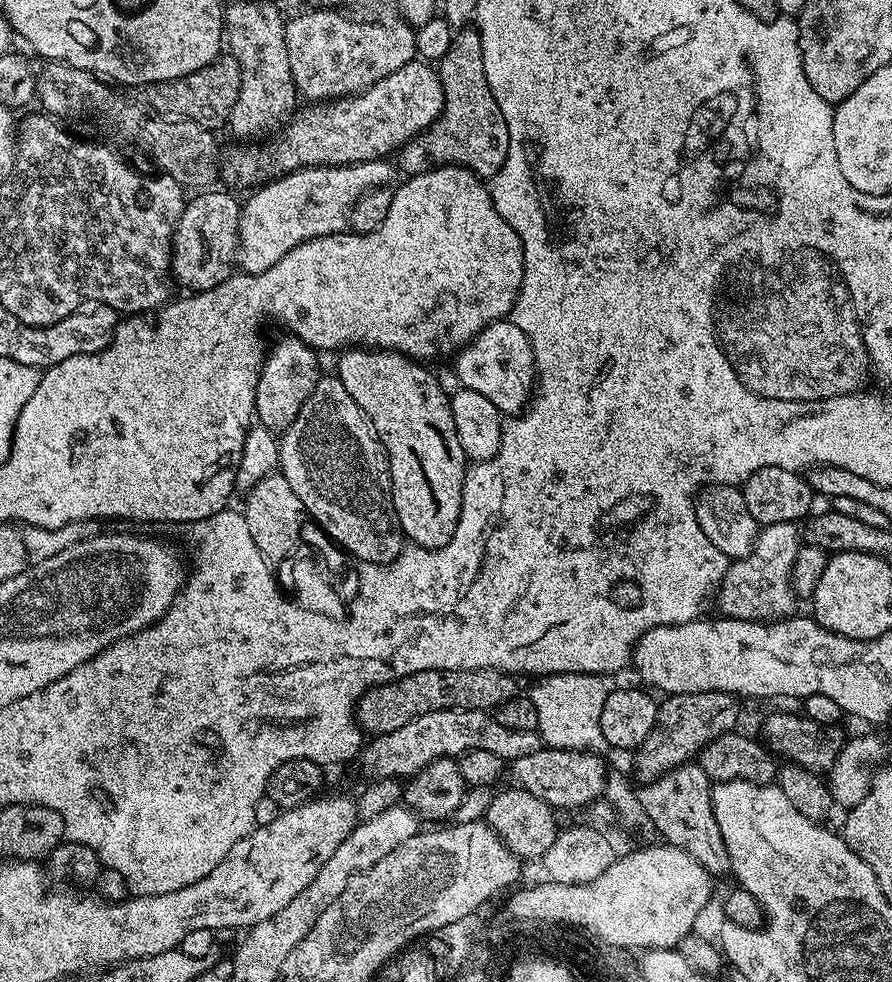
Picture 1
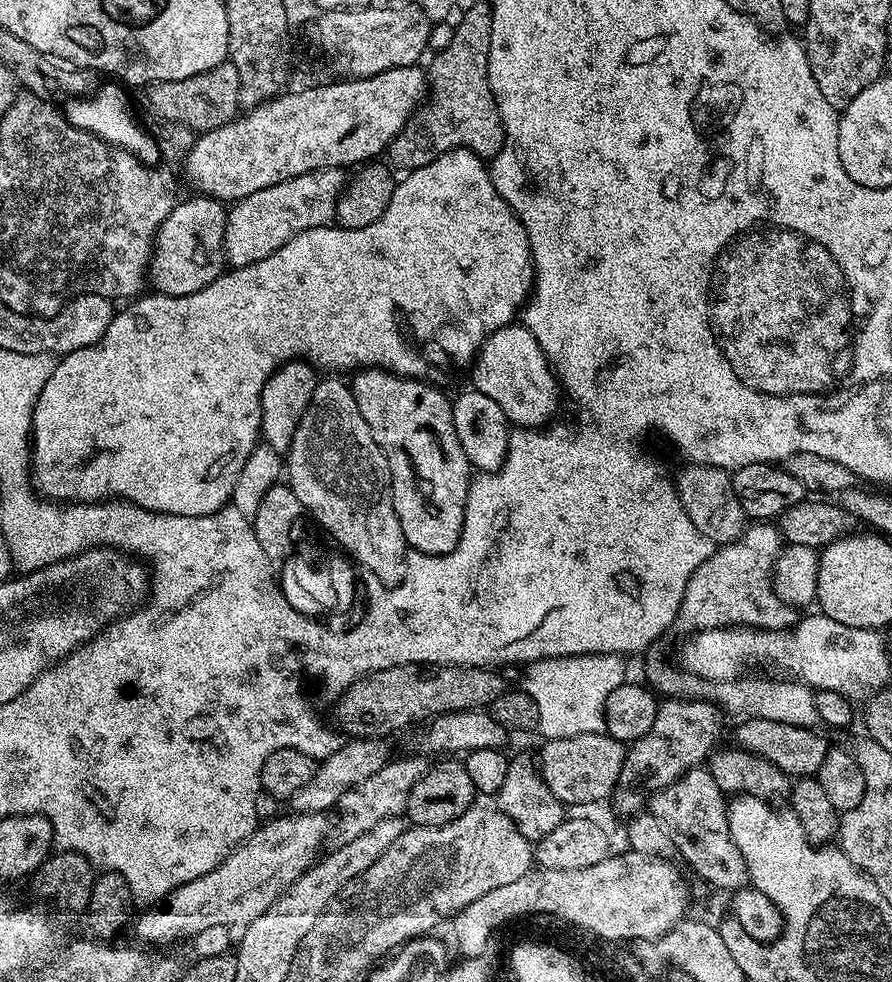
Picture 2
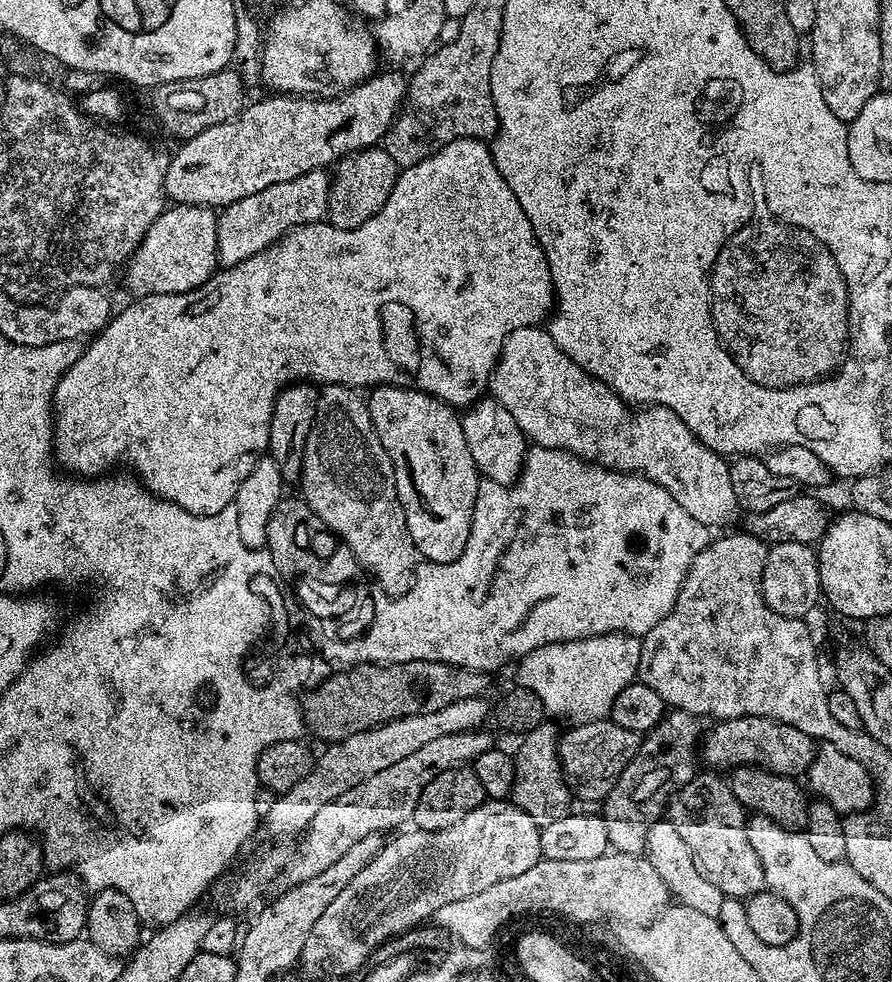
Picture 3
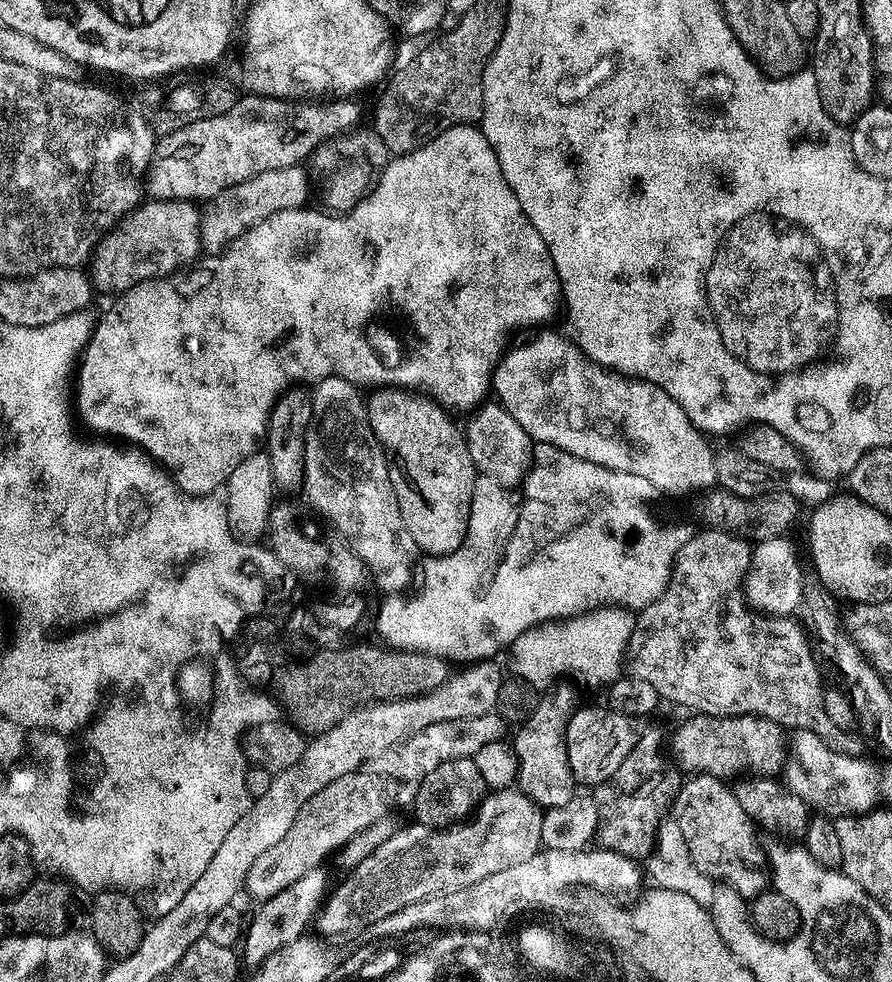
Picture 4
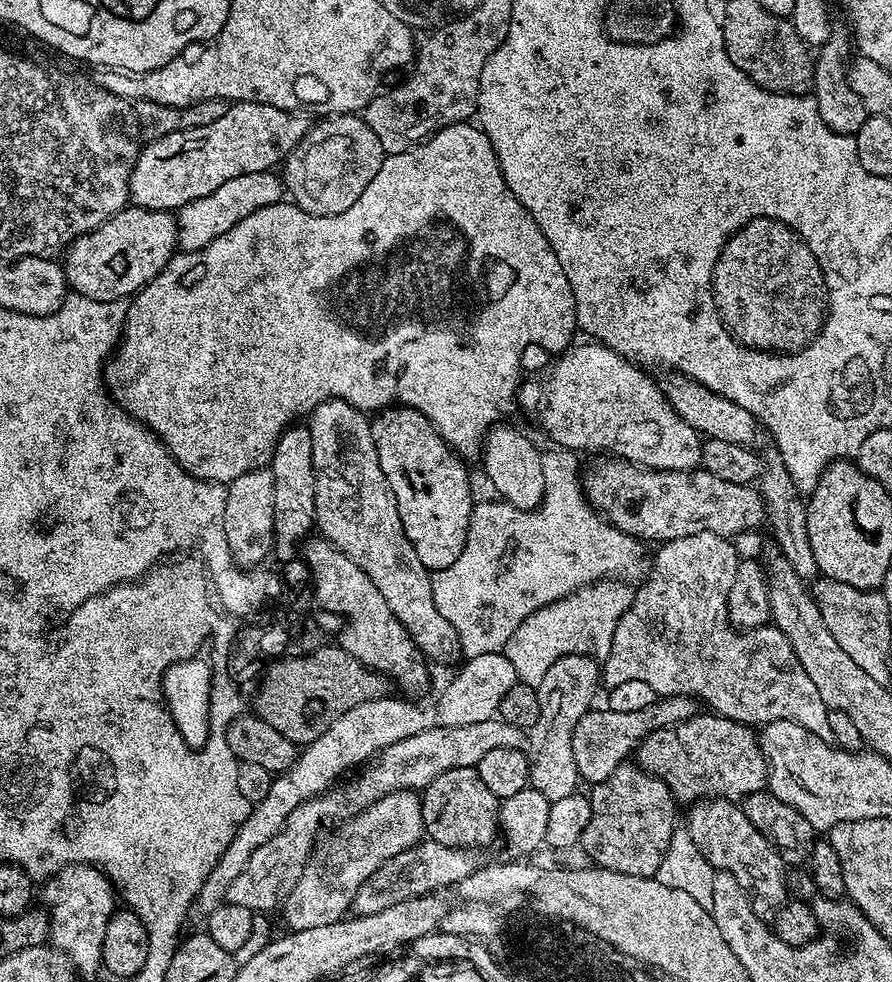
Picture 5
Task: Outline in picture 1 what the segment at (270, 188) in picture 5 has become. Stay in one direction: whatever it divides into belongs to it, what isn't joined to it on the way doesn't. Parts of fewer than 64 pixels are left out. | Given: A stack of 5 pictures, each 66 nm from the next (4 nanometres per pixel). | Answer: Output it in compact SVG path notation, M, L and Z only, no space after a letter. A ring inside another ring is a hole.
M387 159L371 160L361 164L299 168L296 172L285 172L283 176L259 185L253 191L256 193L248 201L243 201L240 210L239 271L262 274L262 270L270 270L270 266L274 266L278 258L286 258L286 254L290 254L294 246L302 246L302 242L345 231L348 228L352 207L356 205L358 198L362 198L371 188L391 185L392 172L394 173L393 165Z

